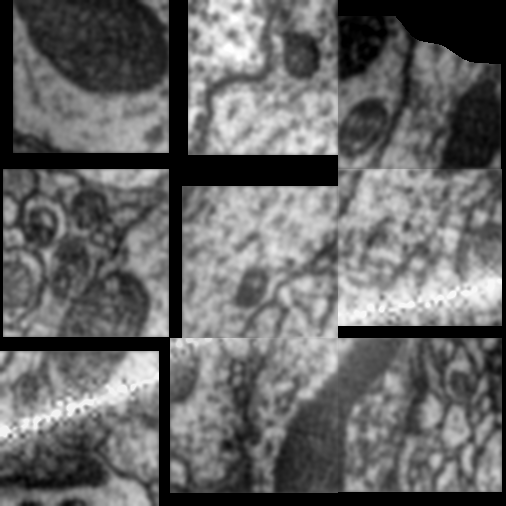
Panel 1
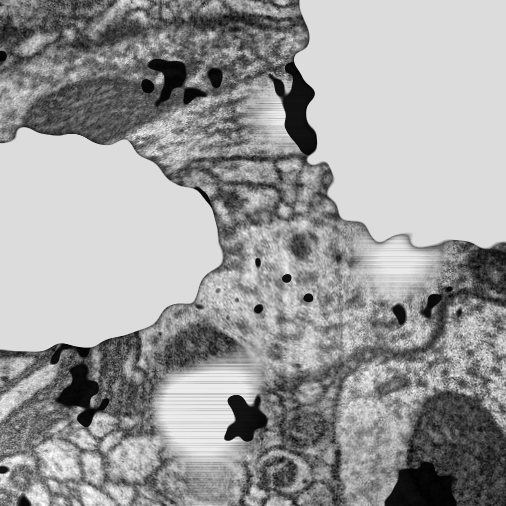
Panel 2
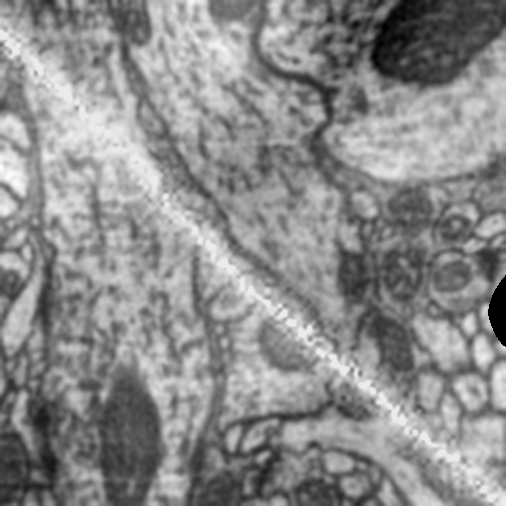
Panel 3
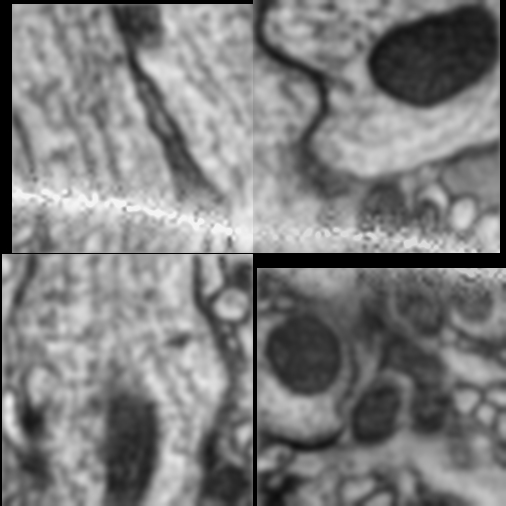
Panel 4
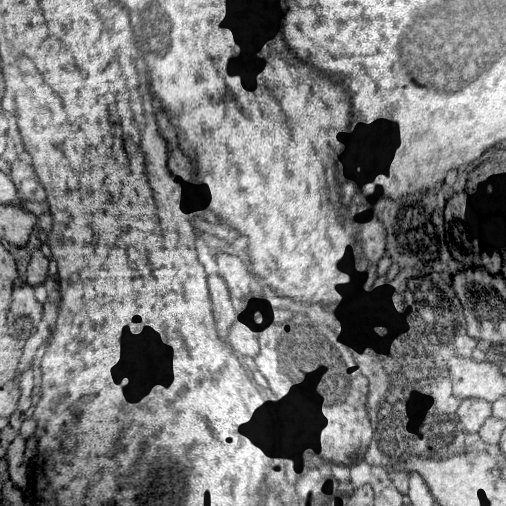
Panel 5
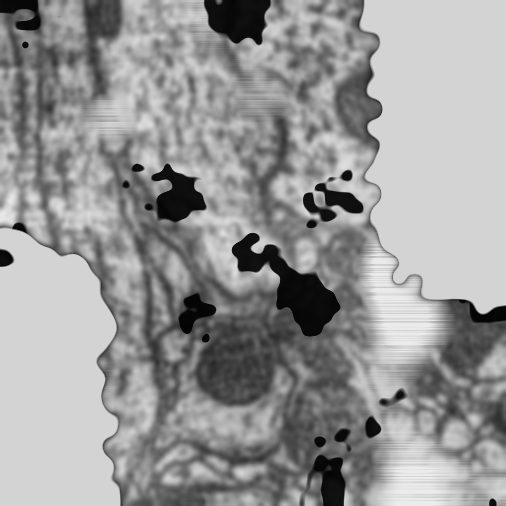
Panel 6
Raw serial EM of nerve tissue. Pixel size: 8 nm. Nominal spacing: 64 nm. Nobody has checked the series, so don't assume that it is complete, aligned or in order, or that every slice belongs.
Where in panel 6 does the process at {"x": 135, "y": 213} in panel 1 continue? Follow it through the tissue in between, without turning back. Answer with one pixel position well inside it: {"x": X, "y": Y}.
{"x": 306, "y": 251}

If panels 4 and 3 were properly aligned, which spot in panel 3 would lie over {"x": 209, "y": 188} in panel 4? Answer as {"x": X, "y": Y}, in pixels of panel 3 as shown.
{"x": 198, "y": 182}

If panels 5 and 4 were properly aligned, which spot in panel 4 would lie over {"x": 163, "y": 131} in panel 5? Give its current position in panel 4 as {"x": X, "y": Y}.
{"x": 143, "y": 93}

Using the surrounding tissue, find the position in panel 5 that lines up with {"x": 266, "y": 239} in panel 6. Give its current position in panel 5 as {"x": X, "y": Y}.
{"x": 329, "y": 231}

